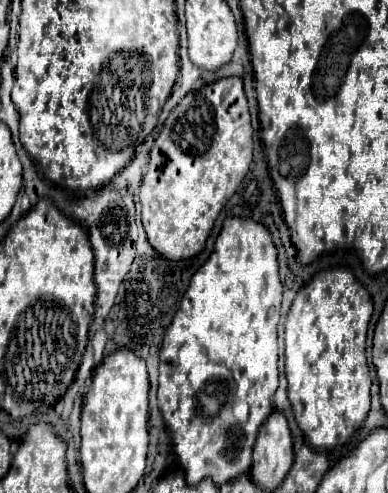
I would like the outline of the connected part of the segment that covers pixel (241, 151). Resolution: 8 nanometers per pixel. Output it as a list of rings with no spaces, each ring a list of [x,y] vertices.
[[[224,77],[224,79],[218,79],[214,83],[208,83],[204,85],[202,89],[194,91],[194,93],[188,93],[174,109],[172,113],[168,115],[160,135],[156,137],[154,141],[154,147],[150,151],[150,163],[148,163],[148,171],[142,179],[142,187],[140,187],[140,205],[142,205],[142,223],[144,223],[144,229],[146,229],[146,235],[148,235],[148,241],[150,245],[166,259],[170,261],[182,261],[182,259],[190,259],[194,255],[198,255],[206,243],[206,237],[210,235],[212,231],[212,225],[220,213],[220,209],[226,205],[226,201],[234,195],[234,191],[238,189],[238,185],[242,183],[244,175],[248,173],[250,169],[250,163],[252,163],[252,123],[250,123],[250,111],[248,111],[248,101],[246,101],[246,95],[244,95],[244,85],[242,85],[242,79],[240,77]]]

